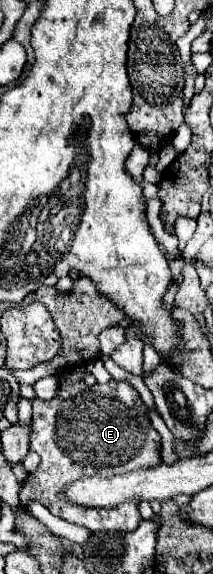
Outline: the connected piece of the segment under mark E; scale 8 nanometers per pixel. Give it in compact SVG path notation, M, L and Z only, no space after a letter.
M83 380L75 384L63 382L53 400L33 400L31 428L29 448L41 456L41 464L23 482L19 492L21 502L37 500L47 506L51 514L85 526L91 532L131 532L139 526L139 502L127 502L113 510L91 510L71 506L59 496L59 490L63 490L67 482L83 476L111 476L131 472L135 468L159 466L161 436L151 426L147 406L129 382L109 380L107 384L95 386L87 386Z

